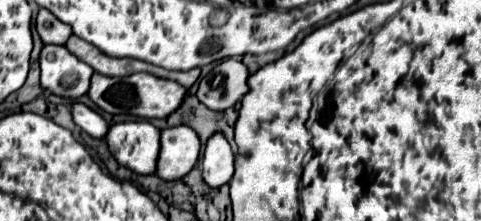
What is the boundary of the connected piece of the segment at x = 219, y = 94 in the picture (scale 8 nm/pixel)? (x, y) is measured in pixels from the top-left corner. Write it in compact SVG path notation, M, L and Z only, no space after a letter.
M227 58L201 78L197 98L211 110L227 110L249 90L247 76L249 72L241 60Z

